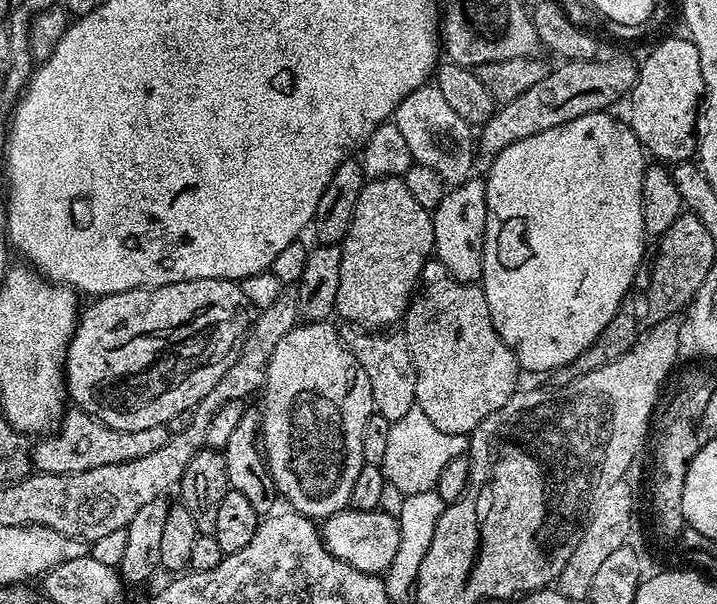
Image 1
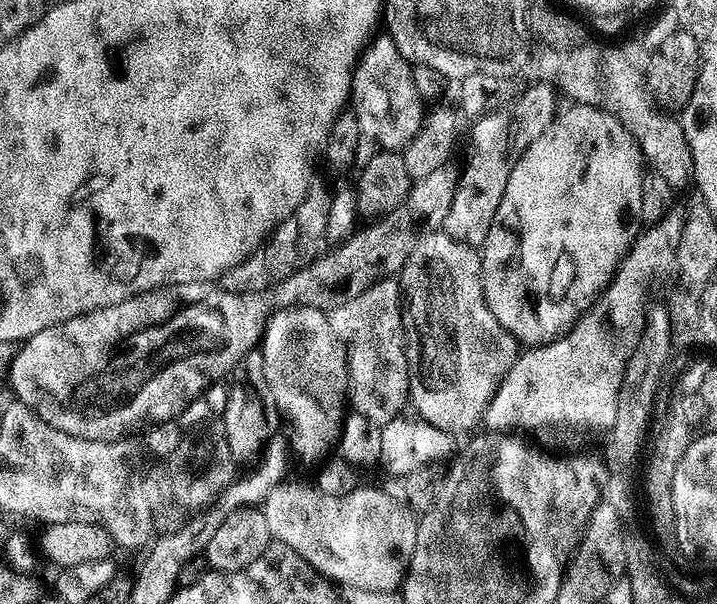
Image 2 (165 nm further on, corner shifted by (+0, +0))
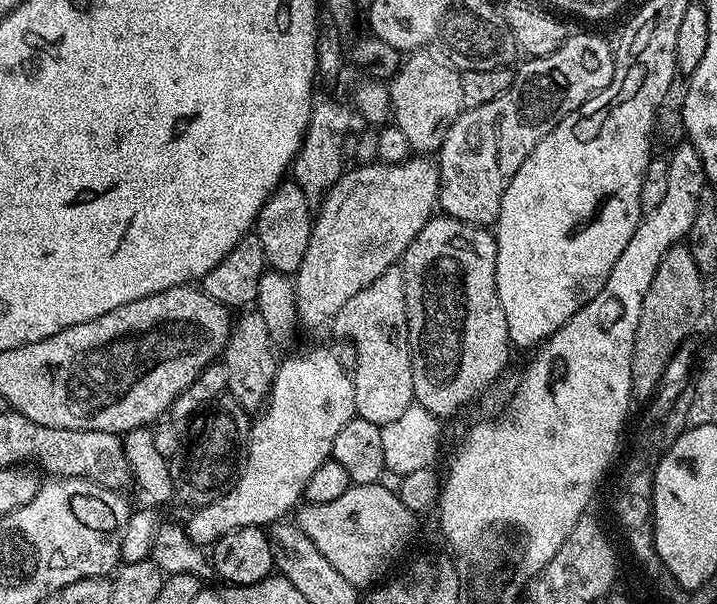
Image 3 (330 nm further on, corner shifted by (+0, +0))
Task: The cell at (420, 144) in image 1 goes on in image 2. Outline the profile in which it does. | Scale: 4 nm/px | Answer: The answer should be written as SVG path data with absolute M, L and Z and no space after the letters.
M387 34L377 35L361 53L360 61L352 72L350 111L358 118L361 136L374 138L376 145L384 150L402 150L415 138L420 128L424 127L426 104L420 99L414 86L412 64L406 58L402 58L402 54L398 54L398 46L394 46Z

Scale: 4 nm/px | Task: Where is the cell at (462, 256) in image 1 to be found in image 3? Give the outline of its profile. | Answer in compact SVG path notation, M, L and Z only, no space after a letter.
M580 32L577 36L565 35L556 49L550 54L539 54L525 59L525 64L515 69L512 85L502 96L494 98L494 102L486 102L477 108L469 108L461 112L452 123L442 146L438 150L438 167L440 169L440 199L438 208L443 215L453 216L467 224L481 226L495 225L500 217L500 203L506 194L506 186L514 178L518 166L526 162L530 150L562 122L574 110L578 110L594 94L598 94L614 78L616 58L611 43L607 44L600 36L591 36L588 32Z

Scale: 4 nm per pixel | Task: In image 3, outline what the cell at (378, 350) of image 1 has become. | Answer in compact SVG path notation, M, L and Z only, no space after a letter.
M393 266L386 269L370 286L362 286L330 322L338 335L350 345L355 356L350 375L354 386L356 416L366 422L386 425L394 422L414 403L412 355L408 345L406 318L406 286L404 269Z

